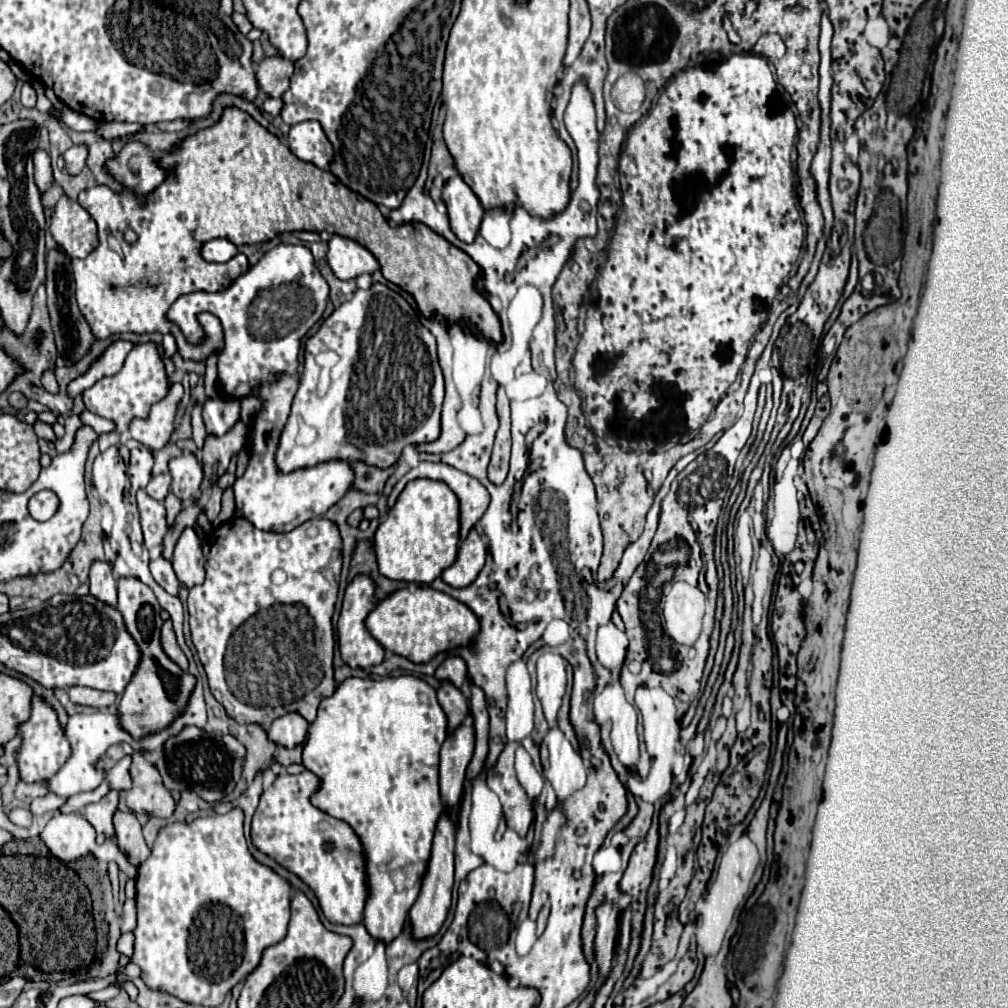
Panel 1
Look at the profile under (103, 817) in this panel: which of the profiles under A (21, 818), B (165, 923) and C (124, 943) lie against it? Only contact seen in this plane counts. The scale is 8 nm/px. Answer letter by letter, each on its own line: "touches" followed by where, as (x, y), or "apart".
A: apart
B: apart
C: apart

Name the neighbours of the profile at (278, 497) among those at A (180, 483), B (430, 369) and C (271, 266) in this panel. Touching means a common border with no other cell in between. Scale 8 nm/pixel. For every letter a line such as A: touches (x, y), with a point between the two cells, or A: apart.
A: apart
B: touches (281, 432)
C: touches (273, 382)

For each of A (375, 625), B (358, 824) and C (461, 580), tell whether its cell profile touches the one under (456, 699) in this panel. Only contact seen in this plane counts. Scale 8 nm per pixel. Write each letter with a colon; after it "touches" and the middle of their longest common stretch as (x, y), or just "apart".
A: apart
B: touches (443, 711)
C: apart

